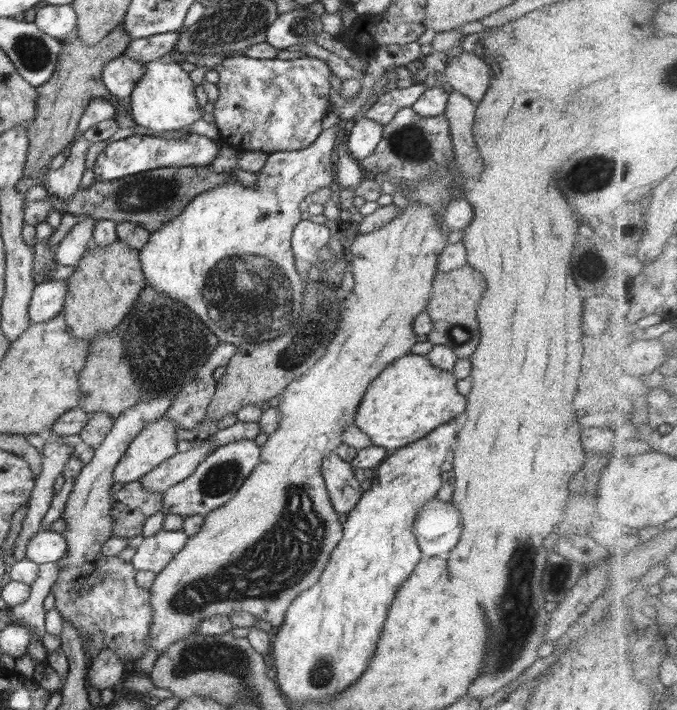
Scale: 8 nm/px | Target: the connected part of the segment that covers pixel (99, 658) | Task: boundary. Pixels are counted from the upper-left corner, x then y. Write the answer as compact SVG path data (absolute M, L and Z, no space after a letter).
M104 647L88 667L86 684L91 684L99 690L113 688L117 682L121 682L122 677L126 676L124 668L126 668L124 661L108 647Z

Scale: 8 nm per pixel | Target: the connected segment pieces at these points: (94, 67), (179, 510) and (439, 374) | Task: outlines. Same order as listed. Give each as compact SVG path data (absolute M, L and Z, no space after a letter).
M122 21L118 28L112 30L112 33L92 47L87 46L76 33L61 41L61 50L54 73L42 86L36 87L38 92L36 118L30 121L26 130L29 148L24 177L39 178L41 172L46 171L50 166L52 157L62 153L64 148L73 142L78 132L80 117L84 114L88 102L93 98L106 98L106 100L112 98L113 94L102 82L102 70L110 60L124 54L132 40Z
M241 439L218 447L196 467L188 478L174 483L174 486L164 491L161 512L165 516L176 514L182 517L196 515L206 517L236 494L260 462L260 454L261 447L255 440Z
M407 354L389 364L385 370L368 386L358 406L353 424L366 434L372 445L394 452L416 442L437 430L440 426L452 423L466 411L467 399L457 392L457 379L453 372L439 370L420 354Z

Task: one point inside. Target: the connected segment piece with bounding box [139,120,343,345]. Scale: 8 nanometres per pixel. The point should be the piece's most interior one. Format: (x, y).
(227, 256)

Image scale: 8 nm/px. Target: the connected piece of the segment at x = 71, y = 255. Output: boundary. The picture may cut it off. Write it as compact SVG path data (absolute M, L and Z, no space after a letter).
M87 217L72 226L55 250L54 259L62 266L74 267L94 241L95 218Z

